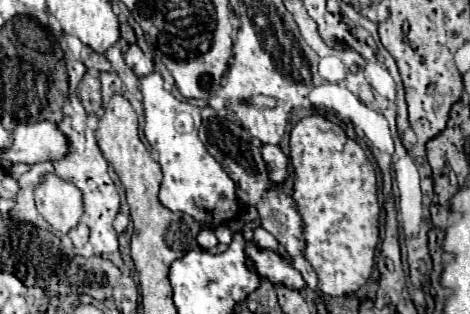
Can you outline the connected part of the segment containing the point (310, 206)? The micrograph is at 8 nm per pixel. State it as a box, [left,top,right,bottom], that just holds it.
[290,115,380,295]

